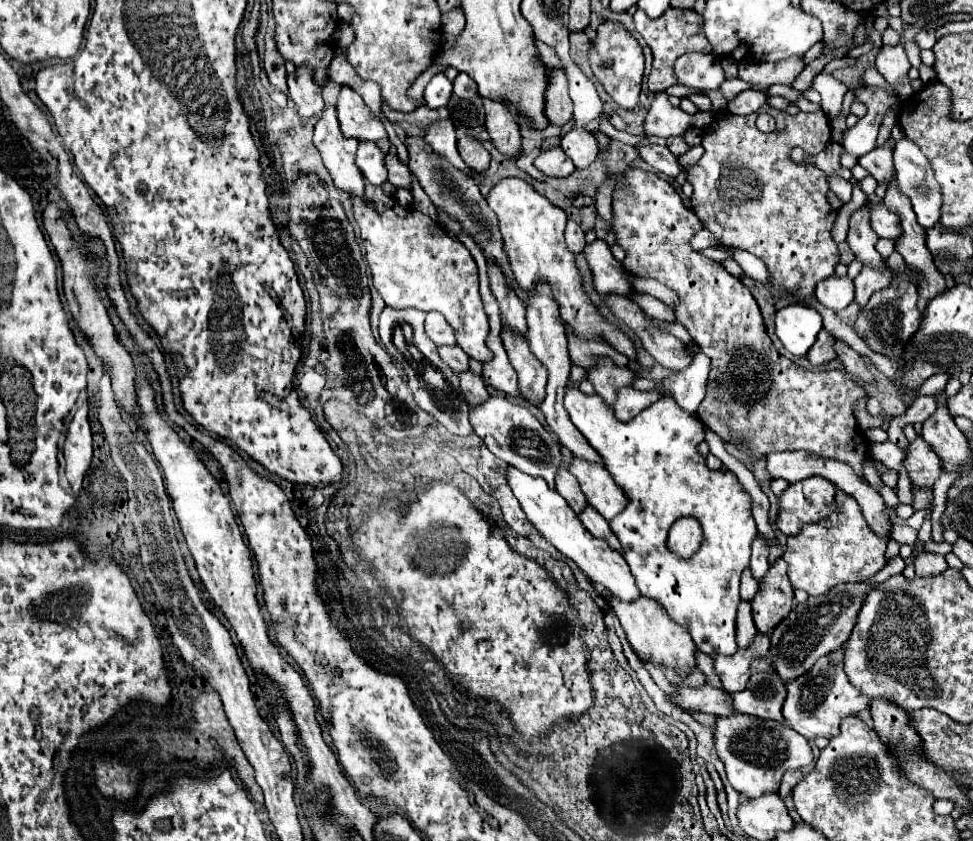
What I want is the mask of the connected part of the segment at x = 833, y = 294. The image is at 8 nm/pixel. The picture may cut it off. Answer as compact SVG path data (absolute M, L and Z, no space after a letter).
M830 277L816 287L816 299L830 311L838 313L854 301L854 283L848 277Z

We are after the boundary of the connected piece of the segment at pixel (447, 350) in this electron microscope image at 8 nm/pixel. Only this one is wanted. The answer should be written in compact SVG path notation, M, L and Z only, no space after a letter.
M442 345L442 347L438 347L438 355L454 373L468 369L468 355L458 345L452 345L452 347Z

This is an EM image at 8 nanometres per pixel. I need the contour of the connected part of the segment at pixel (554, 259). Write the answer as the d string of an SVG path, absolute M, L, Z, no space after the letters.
M504 177L502 181L498 181L490 189L486 201L498 217L498 227L504 239L504 251L510 261L510 269L516 283L522 289L532 289L538 277L546 279L552 287L554 299L562 307L562 319L574 325L580 337L602 335L616 351L628 355L628 359L634 359L636 351L630 339L620 329L606 323L600 317L598 309L592 305L592 301L586 297L586 293L582 291L582 281L574 263L574 255L566 249L564 243L566 213L560 207L552 205L544 195L540 195L528 181L518 177Z

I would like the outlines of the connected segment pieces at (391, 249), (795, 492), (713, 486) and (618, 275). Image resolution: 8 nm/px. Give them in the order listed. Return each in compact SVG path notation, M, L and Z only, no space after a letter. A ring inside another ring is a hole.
M366 183L364 197L358 199L356 195L352 197L354 205L354 219L360 227L360 239L366 249L366 261L372 271L372 281L380 297L388 307L394 309L404 309L404 307L414 307L420 311L436 311L446 317L450 327L456 333L456 343L474 359L480 363L488 361L492 357L490 349L486 347L486 337L488 337L488 317L482 307L482 299L478 293L478 269L468 253L468 249L450 237L432 217L420 213L412 205L402 207L396 197L386 195L382 187L374 187Z
M820 475L786 487L780 497L776 525L784 535L796 535L802 525L816 523L834 511L836 487Z
M570 379L564 387L564 409L568 411L570 421L578 427L578 431L600 453L604 467L630 499L628 507L610 521L610 529L622 543L622 555L632 575L636 577L642 595L660 603L672 621L686 627L698 651L706 653L708 657L734 655L738 651L736 615L742 601L738 595L738 585L742 571L748 567L750 545L758 531L750 513L750 497L740 487L736 475L730 471L708 469L704 457L696 451L696 445L704 439L702 423L686 413L672 397L662 397L630 423L622 423L614 417L612 407L606 405L602 397L584 395L578 387L574 387ZM678 517L696 517L704 529L704 543L692 559L678 559L666 547L670 525Z
M594 239L592 243L588 243L584 247L584 257L586 263L592 271L592 281L594 281L594 289L598 293L620 293L620 295L628 295L632 289L626 281L624 275L624 267L618 265L616 257L612 255L610 247L600 241Z

